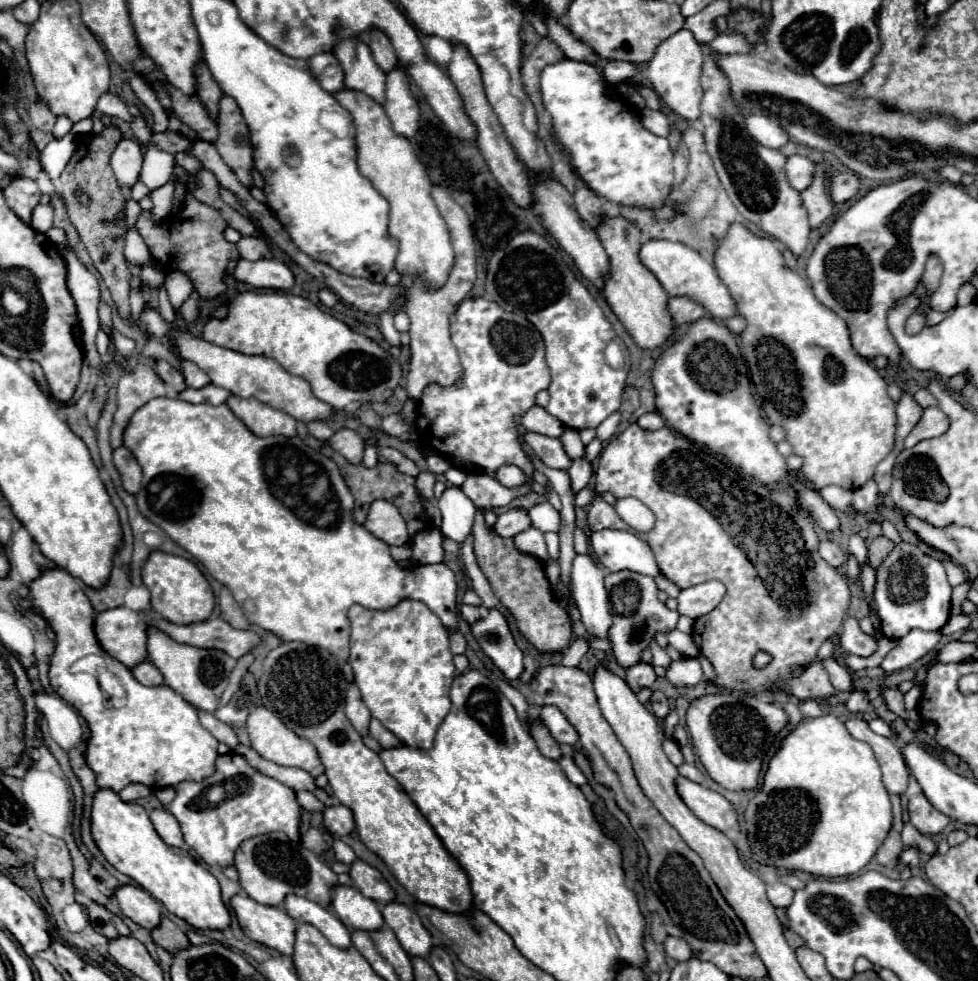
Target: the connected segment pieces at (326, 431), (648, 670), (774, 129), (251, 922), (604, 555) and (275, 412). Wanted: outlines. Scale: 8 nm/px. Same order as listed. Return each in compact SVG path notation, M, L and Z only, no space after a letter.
M310 422L310 424L308 424L308 430L310 430L310 434L312 434L314 438L318 438L318 440L328 440L328 438L334 434L334 430L332 430L326 422Z
M640 662L640 664L626 670L626 682L628 682L628 686L634 694L640 692L642 688L650 688L654 684L654 680L656 680L654 668L644 664L644 662Z
M752 114L746 118L748 134L766 148L782 148L788 144L790 136L776 124L776 120L768 120L768 116Z
M244 892L232 898L232 906L244 934L250 940L274 948L284 956L294 954L298 922L292 920L282 908L258 904Z
M600 530L590 538L596 560L610 572L632 570L656 578L660 574L652 550L644 540L626 530Z
M232 396L228 400L228 408L246 424L246 428L256 434L256 436L296 436L296 420L292 416L288 416L284 410L272 408L268 404L260 404L256 398L238 398Z

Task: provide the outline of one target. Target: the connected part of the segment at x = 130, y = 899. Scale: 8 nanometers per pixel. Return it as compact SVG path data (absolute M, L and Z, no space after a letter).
M120 886L114 894L120 910L146 930L154 930L160 924L160 904L138 886Z

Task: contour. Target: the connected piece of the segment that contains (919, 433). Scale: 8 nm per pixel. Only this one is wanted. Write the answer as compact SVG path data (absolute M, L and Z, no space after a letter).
M936 406L926 408L922 414L922 420L918 422L918 426L910 432L910 436L904 442L904 448L912 448L916 446L920 440L926 438L936 438L942 436L946 430L950 428L950 418Z

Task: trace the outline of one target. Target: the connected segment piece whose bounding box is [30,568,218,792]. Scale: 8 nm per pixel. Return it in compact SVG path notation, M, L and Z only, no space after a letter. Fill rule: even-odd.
M60 568L44 570L30 586L30 600L56 632L56 650L50 660L50 684L90 726L86 760L96 774L98 788L120 792L124 786L138 782L160 790L174 788L184 780L200 782L214 774L218 740L200 724L196 708L168 686L142 686L122 662L110 658L102 650L94 632L96 612L80 580ZM88 654L106 658L106 672L112 674L112 678L108 674L108 682L114 682L108 686L108 694L102 690L96 676L80 674L80 678L74 678L70 674L70 666ZM108 696L124 698L124 706L112 708Z

